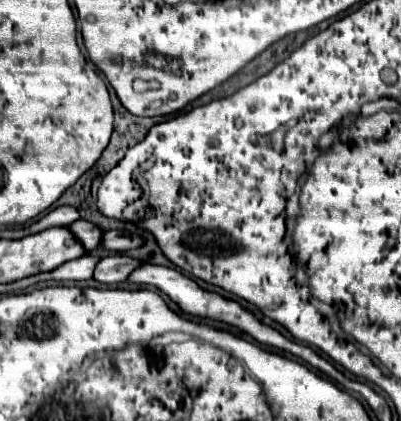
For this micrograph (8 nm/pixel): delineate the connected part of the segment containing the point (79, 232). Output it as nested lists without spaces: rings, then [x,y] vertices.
[[[79,219],[79,221],[71,223],[69,229],[73,231],[73,235],[77,235],[77,239],[81,239],[81,245],[87,251],[93,251],[93,249],[97,249],[101,245],[103,231],[97,225],[93,225],[93,223],[85,221],[85,219]]]

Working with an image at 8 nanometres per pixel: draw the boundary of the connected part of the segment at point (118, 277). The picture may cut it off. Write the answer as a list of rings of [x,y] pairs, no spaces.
[[[109,255],[105,259],[99,261],[99,265],[95,267],[95,279],[107,285],[115,285],[115,283],[123,283],[135,269],[139,269],[143,265],[143,261],[133,259],[129,255]]]

